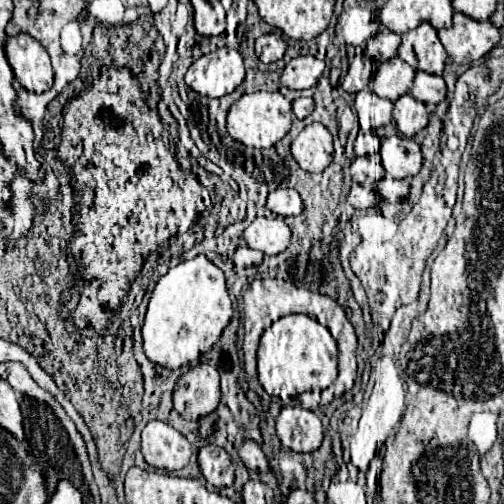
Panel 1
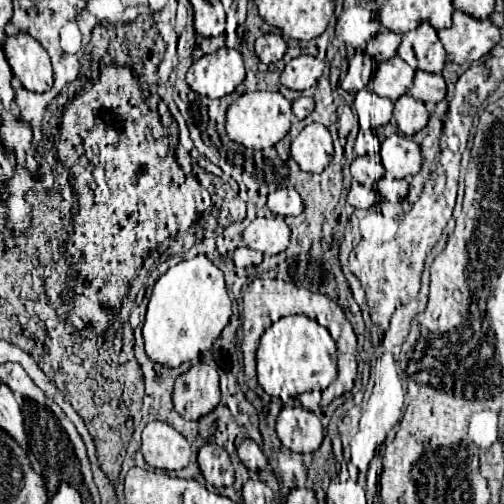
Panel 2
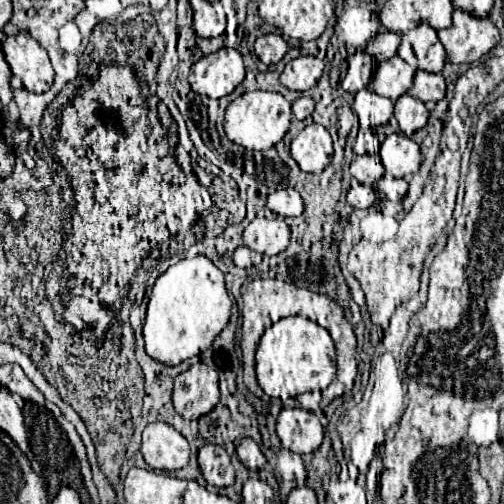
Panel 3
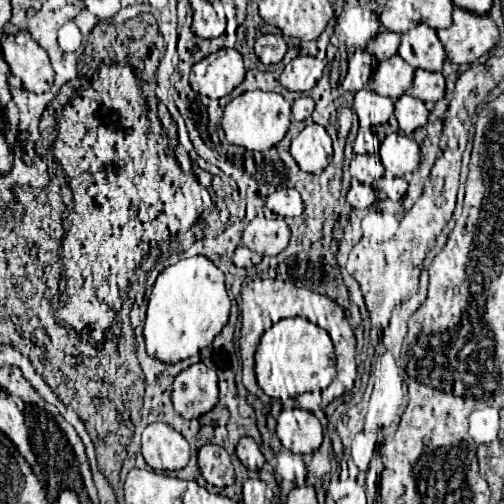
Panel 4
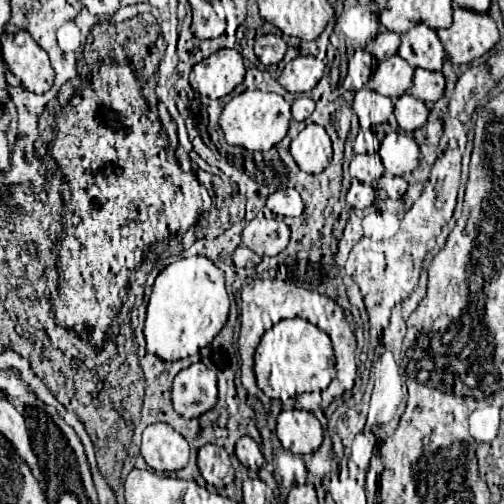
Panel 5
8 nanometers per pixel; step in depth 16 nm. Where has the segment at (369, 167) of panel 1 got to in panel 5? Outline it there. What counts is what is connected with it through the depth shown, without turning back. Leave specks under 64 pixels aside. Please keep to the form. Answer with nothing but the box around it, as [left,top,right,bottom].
[349,153,384,184]

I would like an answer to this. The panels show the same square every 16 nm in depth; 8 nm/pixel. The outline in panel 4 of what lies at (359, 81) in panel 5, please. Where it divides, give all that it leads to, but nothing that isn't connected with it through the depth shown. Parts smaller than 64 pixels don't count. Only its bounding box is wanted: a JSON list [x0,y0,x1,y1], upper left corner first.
[341,49,372,93]

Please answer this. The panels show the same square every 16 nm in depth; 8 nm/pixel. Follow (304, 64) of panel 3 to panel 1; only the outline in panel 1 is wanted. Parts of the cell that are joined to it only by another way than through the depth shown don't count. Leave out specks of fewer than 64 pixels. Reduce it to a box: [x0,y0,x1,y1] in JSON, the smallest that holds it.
[280,56,324,90]

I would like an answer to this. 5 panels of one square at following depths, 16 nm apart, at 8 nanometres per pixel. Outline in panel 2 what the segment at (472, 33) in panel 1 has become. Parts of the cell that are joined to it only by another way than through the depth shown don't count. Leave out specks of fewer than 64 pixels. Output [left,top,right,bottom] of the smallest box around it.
[438,10,500,64]

